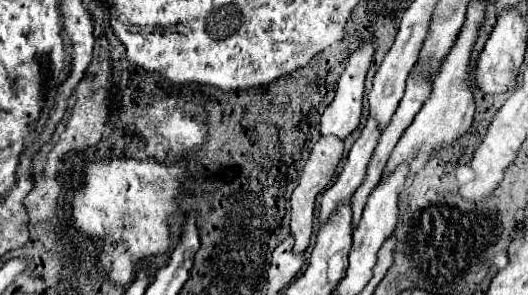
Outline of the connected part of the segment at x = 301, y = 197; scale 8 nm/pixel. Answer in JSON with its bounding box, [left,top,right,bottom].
[291,137,345,253]

